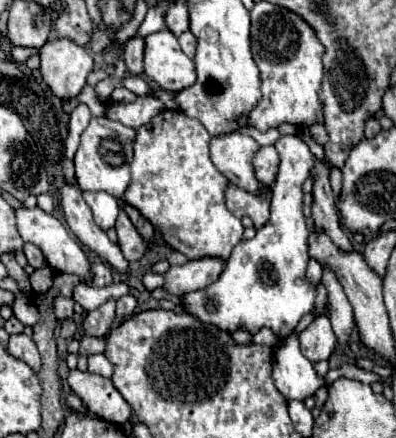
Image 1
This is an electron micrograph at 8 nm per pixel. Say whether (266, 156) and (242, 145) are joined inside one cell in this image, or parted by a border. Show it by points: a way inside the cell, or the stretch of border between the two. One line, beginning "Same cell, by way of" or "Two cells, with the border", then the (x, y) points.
Two cells, with the border (260, 147), (255, 153), (252, 162), (257, 179), (268, 188)

